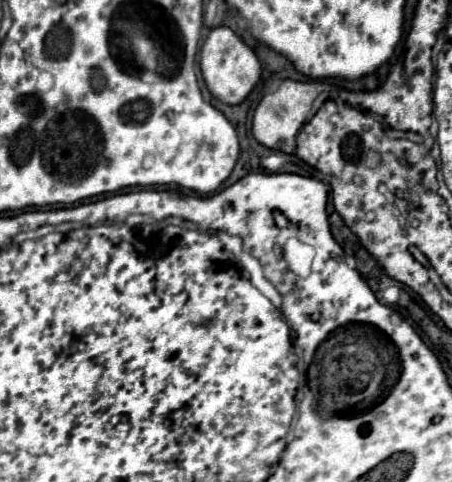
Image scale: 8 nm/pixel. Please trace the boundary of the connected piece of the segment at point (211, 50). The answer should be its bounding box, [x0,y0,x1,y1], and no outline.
[199,27,261,105]

